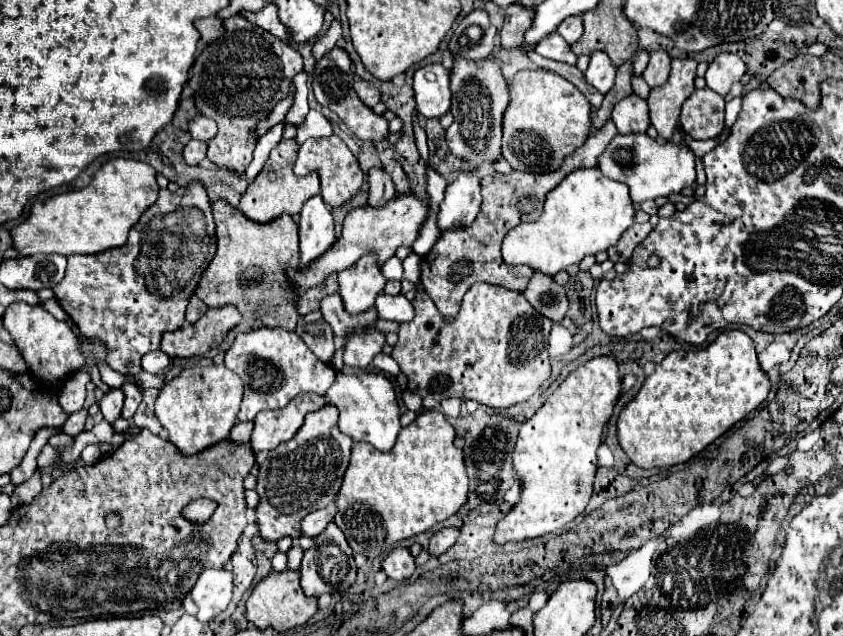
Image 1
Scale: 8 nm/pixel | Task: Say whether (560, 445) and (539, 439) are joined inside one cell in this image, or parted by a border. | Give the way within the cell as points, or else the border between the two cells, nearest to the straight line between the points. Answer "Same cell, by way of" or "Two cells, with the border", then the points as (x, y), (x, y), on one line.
Same cell, by way of (550, 441)

